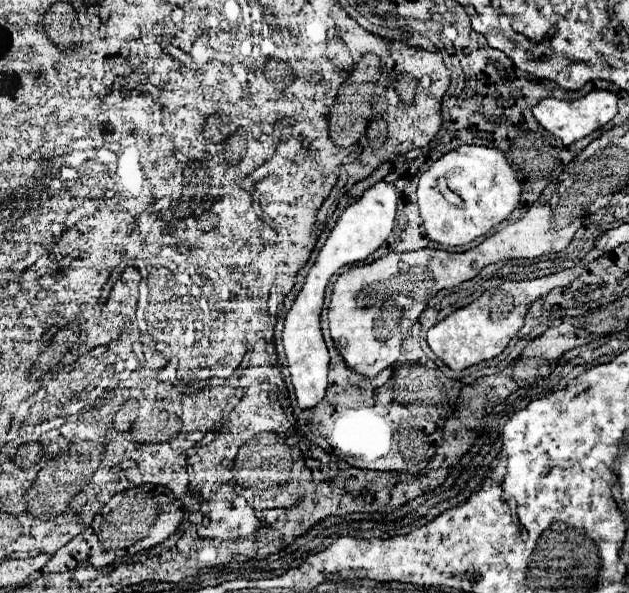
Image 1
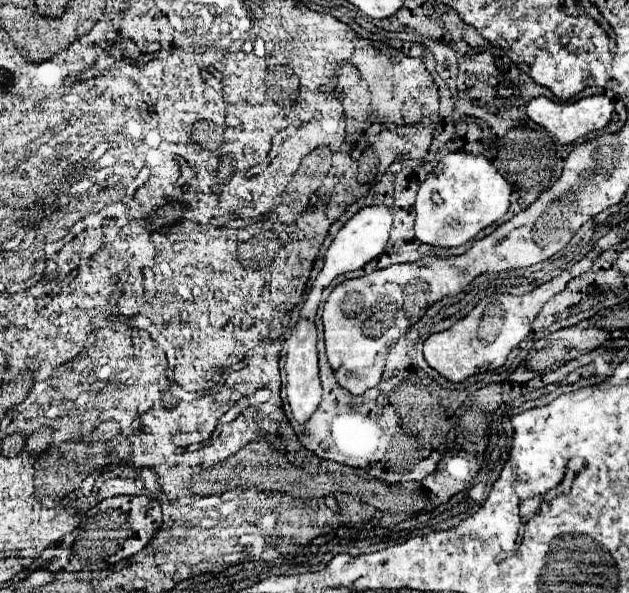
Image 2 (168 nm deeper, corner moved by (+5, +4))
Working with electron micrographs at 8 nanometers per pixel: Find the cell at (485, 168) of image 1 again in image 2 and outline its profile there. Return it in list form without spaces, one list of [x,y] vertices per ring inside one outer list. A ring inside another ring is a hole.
[[[448,153],[420,183],[416,195],[416,239],[440,247],[458,247],[474,239],[484,227],[500,221],[510,207],[512,185],[484,155]]]

